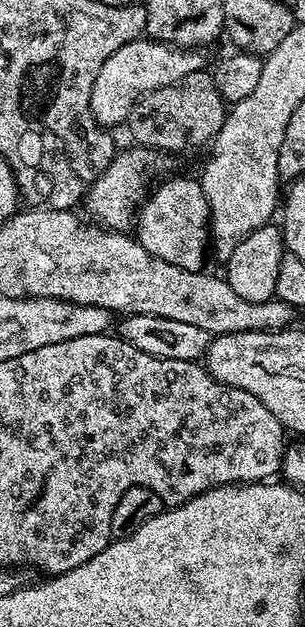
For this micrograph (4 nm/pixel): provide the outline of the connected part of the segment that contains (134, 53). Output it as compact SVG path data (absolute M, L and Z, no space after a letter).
M140 38L121 46L121 50L109 54L105 66L101 66L97 74L97 82L93 82L93 94L89 98L93 118L104 130L115 130L118 124L119 127L126 125L127 115L140 96L181 82L194 72L204 71L203 55L202 51L193 48L176 48L150 38Z

